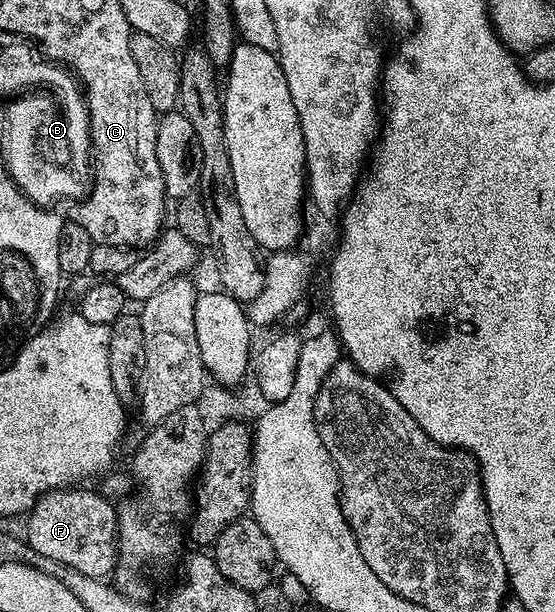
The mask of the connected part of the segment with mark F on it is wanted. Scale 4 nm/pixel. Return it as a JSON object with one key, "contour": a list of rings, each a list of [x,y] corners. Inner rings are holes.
{"contour":[[[82,489],[48,491],[35,500],[26,519],[25,542],[37,555],[71,567],[93,579],[106,579],[118,559],[118,512],[105,495]]]}

